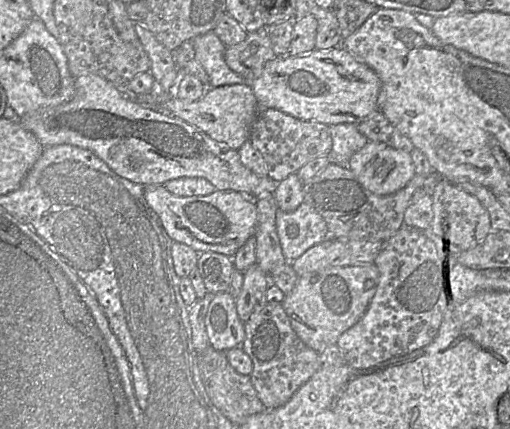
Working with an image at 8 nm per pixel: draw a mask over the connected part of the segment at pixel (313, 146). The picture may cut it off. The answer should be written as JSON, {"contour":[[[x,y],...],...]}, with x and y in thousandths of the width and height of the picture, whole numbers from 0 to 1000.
{"contour":[[[508,247],[488,329],[512,357],[522,378],[525,410],[539,424],[555,422],[622,368],[643,366],[653,340],[647,298],[639,289],[588,280],[516,247]]]}

